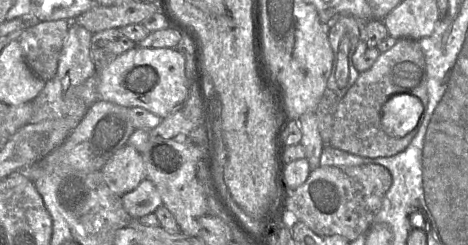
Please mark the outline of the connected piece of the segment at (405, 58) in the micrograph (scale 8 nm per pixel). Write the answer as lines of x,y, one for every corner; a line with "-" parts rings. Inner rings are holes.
398,39
390,50
379,55
369,70
360,73
338,104
329,146
367,158
390,157
403,152
416,135
419,125
402,138
389,136
381,126
383,105
393,95
402,93
416,96
424,107
428,104
426,60
418,40

